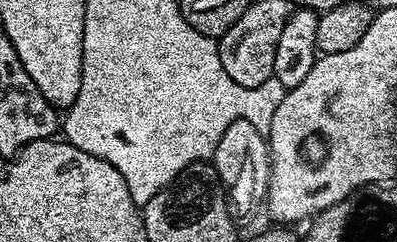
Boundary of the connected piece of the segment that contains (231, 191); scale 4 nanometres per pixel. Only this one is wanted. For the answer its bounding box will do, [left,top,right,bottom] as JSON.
[211,120,269,217]

